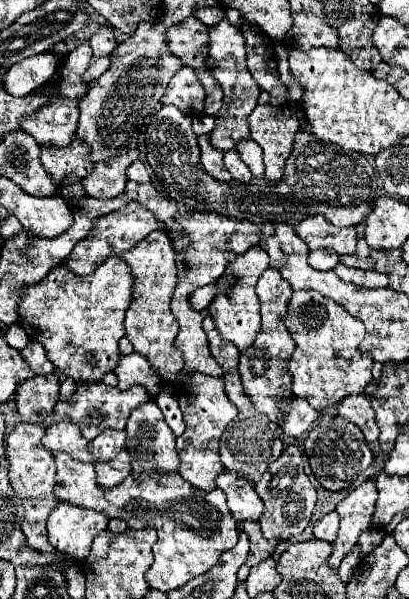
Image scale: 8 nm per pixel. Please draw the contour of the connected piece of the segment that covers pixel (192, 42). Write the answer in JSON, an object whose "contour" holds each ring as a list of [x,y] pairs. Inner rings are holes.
{"contour":[[[194,16],[186,18],[180,24],[174,24],[168,28],[168,48],[172,54],[176,54],[184,66],[190,66],[196,70],[204,90],[206,90],[206,114],[216,114],[222,106],[222,92],[212,78],[212,70],[208,70],[208,28]]]}

